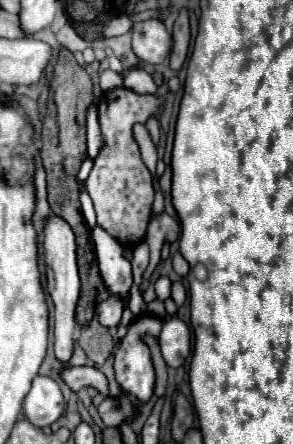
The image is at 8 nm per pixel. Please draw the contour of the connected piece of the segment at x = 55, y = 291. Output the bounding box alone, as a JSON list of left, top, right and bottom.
[45,215,79,363]

